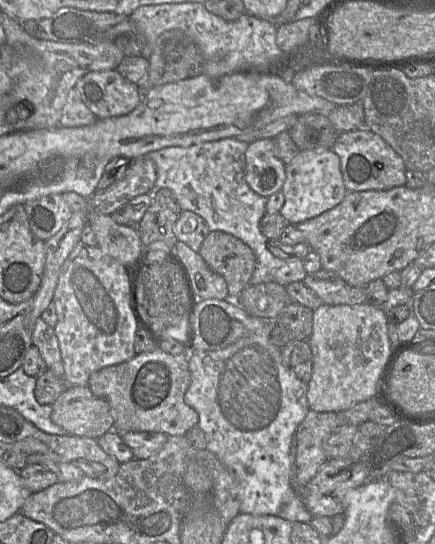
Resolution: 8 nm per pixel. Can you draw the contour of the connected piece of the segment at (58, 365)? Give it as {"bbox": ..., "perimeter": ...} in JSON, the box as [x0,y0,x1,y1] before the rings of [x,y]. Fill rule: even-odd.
{"bbox":[32,317,64,379],"perimeter":[[[41,317],[36,321],[32,343],[39,349],[48,370],[60,379],[64,379],[64,365],[54,328],[47,325]]]}

